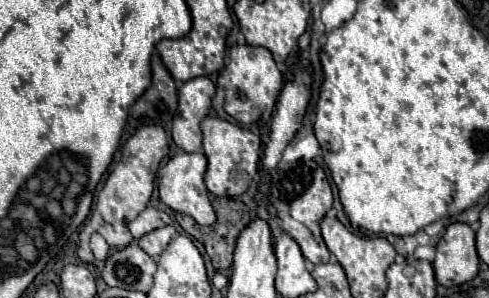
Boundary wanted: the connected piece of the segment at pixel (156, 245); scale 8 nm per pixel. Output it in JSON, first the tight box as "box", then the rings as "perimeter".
{"box":[138,225,176,257],"perimeter":[[[166,225],[166,227],[154,229],[152,233],[144,235],[144,237],[138,241],[138,245],[140,245],[146,253],[150,253],[150,257],[158,257],[158,255],[166,249],[166,245],[170,243],[170,239],[172,239],[174,235],[176,235],[176,227],[174,227],[174,225]]]}

